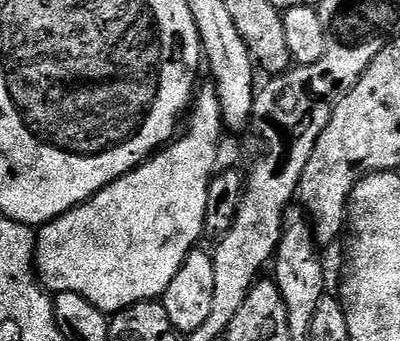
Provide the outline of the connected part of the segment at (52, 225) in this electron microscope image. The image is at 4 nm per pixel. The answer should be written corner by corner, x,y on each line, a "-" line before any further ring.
212,84
207,85
201,85
198,95
195,97
194,107
191,109
190,117
187,119
187,122
189,121
188,134
181,133
179,137
169,142
167,146
157,150
148,161
143,162
140,166
135,166
130,172
126,172
126,176
114,180
107,188
99,190
92,198
87,198
83,204
74,207
70,212
58,216
52,222
45,222
43,226
39,227
36,235
36,260
34,265
38,281
45,290
53,295
61,294
62,292
74,292
78,296
90,300
90,304
94,304
94,308
104,311
109,316
115,316
120,311
130,308
139,302
159,299
166,292
166,288
170,288
170,280
174,280
174,276
178,276
178,272
185,260
188,259
188,255
197,249
199,242
196,241
202,236
205,237
204,217
206,216
208,189
214,175
217,173
216,157
218,156
220,139
226,130
222,120
220,105
218,104
216,87

